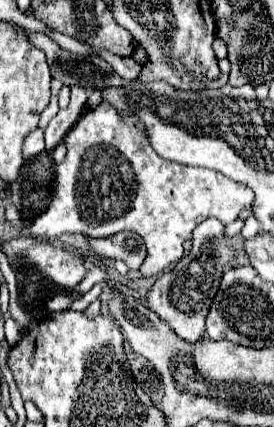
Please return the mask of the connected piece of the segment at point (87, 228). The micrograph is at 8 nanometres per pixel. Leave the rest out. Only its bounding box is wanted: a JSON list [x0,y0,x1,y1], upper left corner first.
[30,102,255,276]

